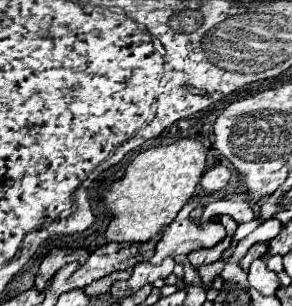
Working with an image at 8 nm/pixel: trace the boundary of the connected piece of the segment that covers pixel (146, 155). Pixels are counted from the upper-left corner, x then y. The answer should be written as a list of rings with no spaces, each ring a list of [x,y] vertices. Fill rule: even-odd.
[[[180,139],[172,145],[162,145],[140,153],[128,165],[124,179],[114,181],[108,189],[102,191],[104,205],[114,215],[106,229],[108,241],[150,241],[176,219],[178,211],[194,195],[204,171],[206,151],[198,139]]]

